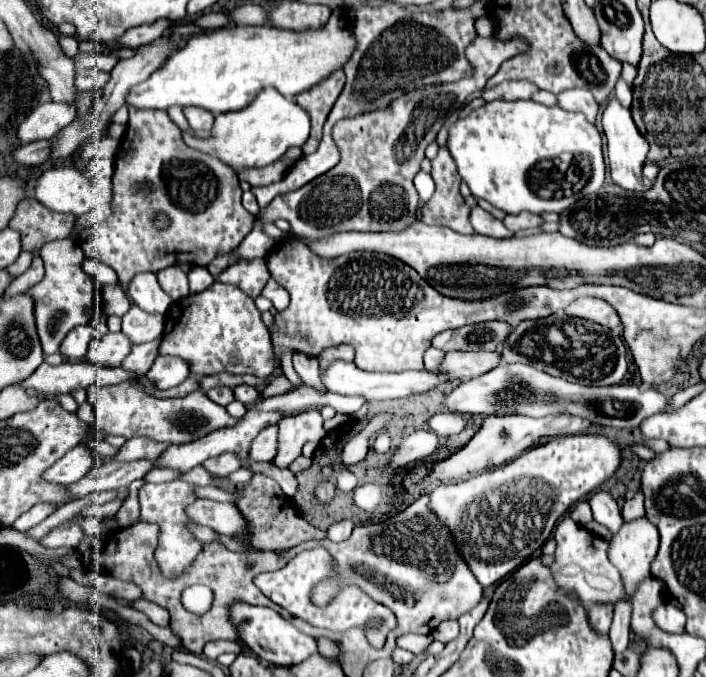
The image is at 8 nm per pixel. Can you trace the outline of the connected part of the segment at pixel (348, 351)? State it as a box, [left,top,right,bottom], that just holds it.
[320,344,354,368]

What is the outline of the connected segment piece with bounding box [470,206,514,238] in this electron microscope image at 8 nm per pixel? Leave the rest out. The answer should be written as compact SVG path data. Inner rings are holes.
M480 206L472 208L470 224L478 234L484 234L484 236L492 236L492 238L510 238L510 236L514 236L498 218L488 214Z

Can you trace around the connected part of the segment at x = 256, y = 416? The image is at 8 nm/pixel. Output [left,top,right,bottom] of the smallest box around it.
[158,408,284,470]

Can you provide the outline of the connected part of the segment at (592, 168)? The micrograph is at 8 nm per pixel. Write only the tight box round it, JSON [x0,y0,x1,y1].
[448,100,604,214]

